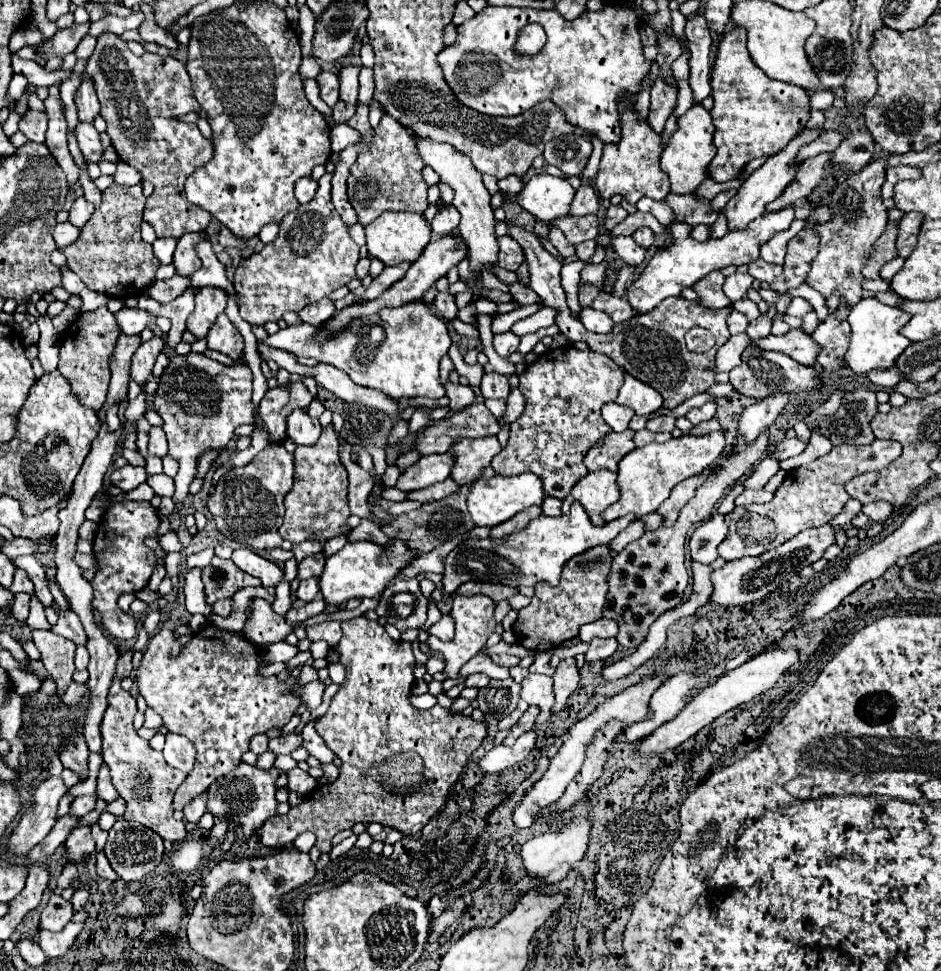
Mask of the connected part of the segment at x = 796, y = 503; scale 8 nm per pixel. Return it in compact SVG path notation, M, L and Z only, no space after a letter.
M876 440L868 446L836 446L826 456L816 458L814 462L790 470L782 486L774 492L774 500L768 504L750 504L736 506L734 512L726 516L728 536L718 546L718 552L724 560L736 560L742 556L758 556L766 550L778 548L798 532L814 526L828 524L838 516L850 498L844 490L844 484L858 474L886 468L902 452L902 446L894 440Z

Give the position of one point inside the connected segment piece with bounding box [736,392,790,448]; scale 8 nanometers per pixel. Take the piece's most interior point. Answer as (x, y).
(756, 417)

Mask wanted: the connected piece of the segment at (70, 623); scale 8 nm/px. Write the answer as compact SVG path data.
M72 610L58 612L58 622L52 626L50 632L72 640L76 646L84 646L86 644L86 634L84 634L82 622L80 622L80 618Z

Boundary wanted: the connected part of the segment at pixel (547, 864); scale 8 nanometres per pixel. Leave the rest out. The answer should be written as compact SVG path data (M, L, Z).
M580 816L580 818L572 818L572 820L564 822L564 826L560 826L558 830L550 830L542 836L528 840L520 852L528 874L546 880L546 884L556 884L562 878L566 878L566 874L572 870L572 866L584 858L588 842L590 842L590 830L592 830L590 816Z

